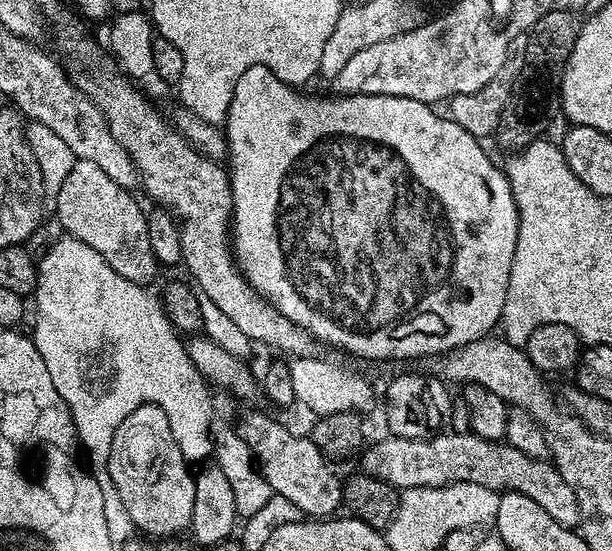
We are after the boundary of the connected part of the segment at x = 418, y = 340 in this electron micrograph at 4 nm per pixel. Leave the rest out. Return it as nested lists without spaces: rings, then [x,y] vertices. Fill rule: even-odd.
[[[263,65],[249,67],[237,79],[233,87],[231,102],[225,114],[225,136],[227,139],[226,160],[229,164],[229,176],[231,179],[231,236],[229,238],[231,248],[235,254],[235,261],[239,265],[243,278],[260,293],[266,301],[275,309],[285,315],[297,327],[301,327],[306,333],[311,334],[316,342],[327,345],[340,345],[347,353],[356,353],[359,357],[376,357],[379,361],[403,361],[406,357],[431,357],[434,353],[446,355],[452,349],[460,349],[465,343],[473,343],[477,339],[488,336],[491,329],[500,324],[505,307],[505,291],[509,287],[509,271],[513,267],[513,251],[517,247],[517,227],[519,216],[513,199],[511,184],[507,181],[506,172],[499,169],[491,162],[491,157],[482,149],[480,138],[469,135],[465,127],[457,127],[457,123],[451,120],[450,116],[434,113],[435,109],[430,104],[418,102],[417,99],[399,98],[393,95],[367,95],[349,94],[347,96],[332,95],[333,97],[306,97],[303,91],[297,91],[296,86],[287,85],[273,75]]]

